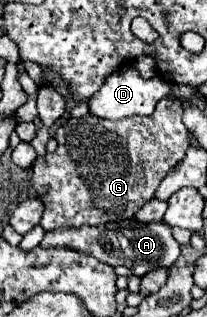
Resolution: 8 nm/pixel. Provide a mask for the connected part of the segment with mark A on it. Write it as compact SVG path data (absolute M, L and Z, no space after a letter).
M121 220L121 222L107 222L101 226L81 226L81 228L57 228L55 232L45 232L41 240L41 248L71 248L83 254L97 258L99 262L111 266L129 266L133 268L135 276L145 276L151 268L171 268L173 262L179 258L179 242L171 236L171 230L163 222L155 224L141 224L135 220Z

